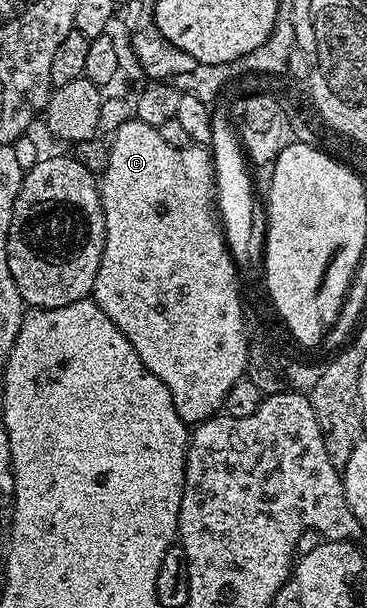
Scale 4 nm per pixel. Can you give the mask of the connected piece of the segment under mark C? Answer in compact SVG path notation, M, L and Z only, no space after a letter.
M133 116L128 122L122 124L120 128L111 135L108 148L108 163L104 169L102 177L99 179L100 199L106 216L106 244L102 252L102 264L98 268L98 276L94 280L94 288L91 297L114 320L116 327L130 340L134 352L146 364L166 388L170 388L170 396L174 400L176 410L180 413L180 419L189 424L199 424L205 422L207 418L217 417L221 413L226 392L236 383L236 376L240 372L244 361L244 339L240 329L240 311L236 299L236 282L233 278L232 265L228 261L228 256L224 253L223 242L220 242L220 234L216 228L214 213L218 207L212 200L212 180L211 171L212 155L205 147L198 145L187 146L186 148L174 148L162 140L157 127L141 122L139 118Z

